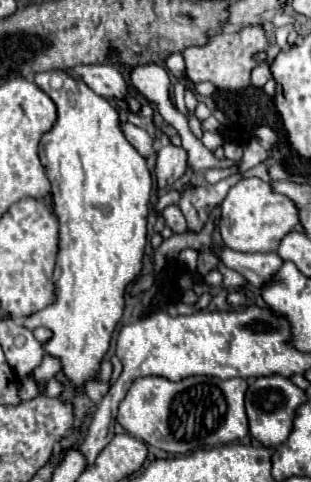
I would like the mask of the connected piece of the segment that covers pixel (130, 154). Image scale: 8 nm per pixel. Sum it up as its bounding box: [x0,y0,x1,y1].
[24,71,152,387]

